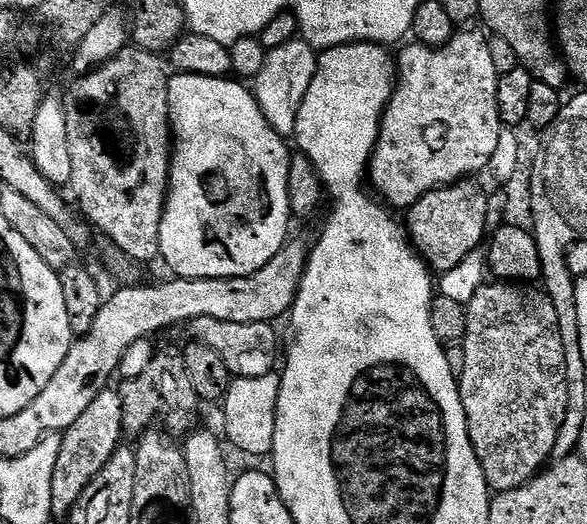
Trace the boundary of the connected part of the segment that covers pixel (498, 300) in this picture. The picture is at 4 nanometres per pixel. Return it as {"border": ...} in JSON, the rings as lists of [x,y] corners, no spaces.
{"border":[[[488,281],[466,304],[466,337],[462,344],[466,367],[458,378],[460,396],[474,453],[482,465],[489,488],[496,493],[524,486],[552,459],[558,429],[562,429],[566,417],[566,349],[562,349],[558,313],[554,313],[554,305],[547,293],[532,290],[536,289],[528,285]]]}

